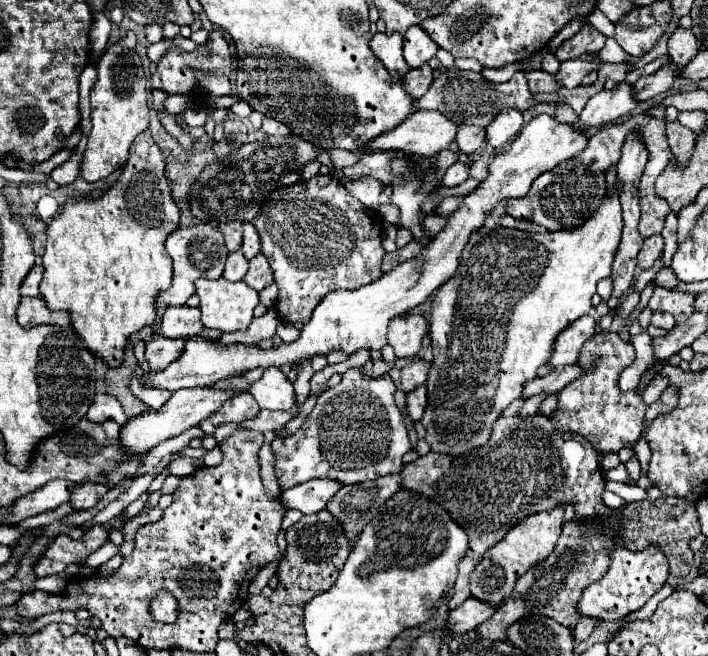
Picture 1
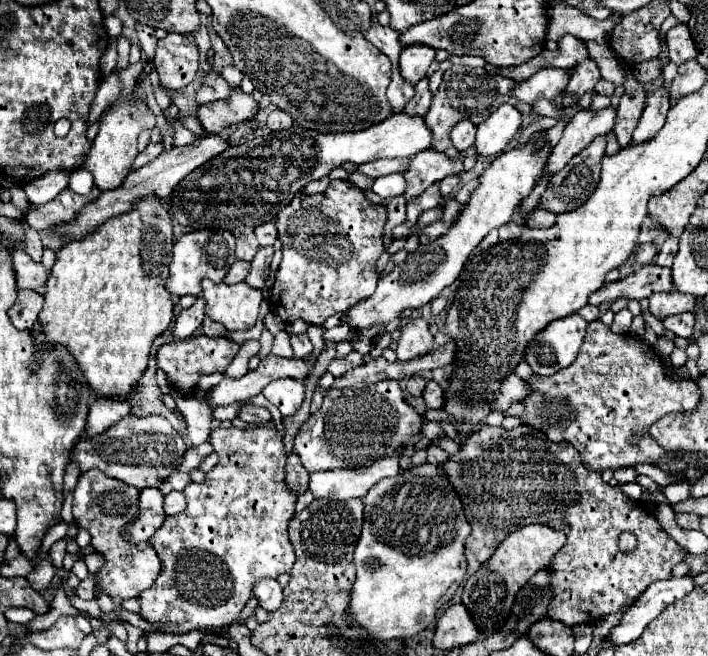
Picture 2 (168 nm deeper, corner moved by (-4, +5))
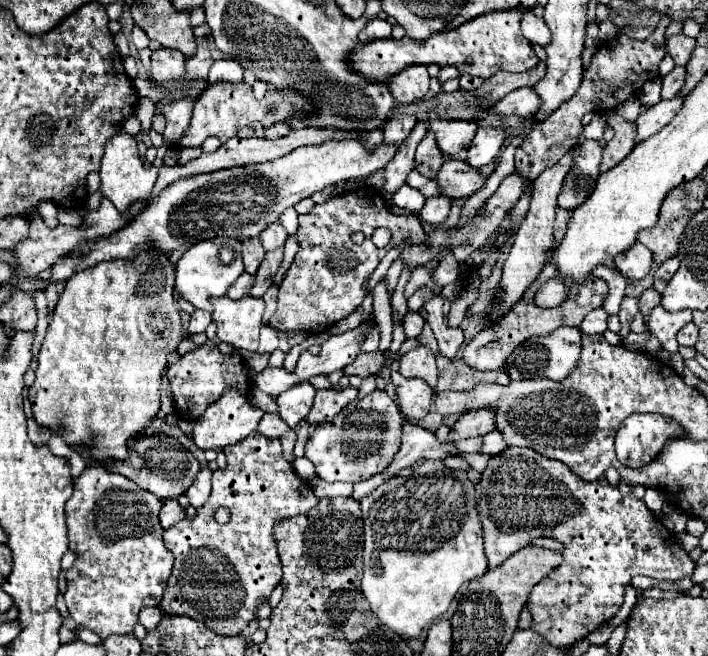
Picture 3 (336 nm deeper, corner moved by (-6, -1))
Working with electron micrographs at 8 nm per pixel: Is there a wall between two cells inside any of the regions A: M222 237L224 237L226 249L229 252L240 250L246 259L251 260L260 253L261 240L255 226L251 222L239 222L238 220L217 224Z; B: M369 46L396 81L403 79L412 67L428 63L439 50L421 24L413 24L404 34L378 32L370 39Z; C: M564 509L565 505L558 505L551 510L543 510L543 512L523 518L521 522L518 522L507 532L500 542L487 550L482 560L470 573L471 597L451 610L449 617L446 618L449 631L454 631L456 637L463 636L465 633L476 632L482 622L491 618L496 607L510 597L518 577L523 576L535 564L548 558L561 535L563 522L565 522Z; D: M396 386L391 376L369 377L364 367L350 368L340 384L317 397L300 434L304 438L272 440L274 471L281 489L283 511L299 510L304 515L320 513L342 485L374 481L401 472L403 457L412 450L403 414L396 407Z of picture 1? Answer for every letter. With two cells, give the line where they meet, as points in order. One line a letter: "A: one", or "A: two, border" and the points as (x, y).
A: two, border (243, 223), (242, 236), (239, 248)
B: two, border (403, 34), (402, 57), (410, 68)
C: two, border (471, 597), (489, 601), (496, 606)
D: two, border (342, 484), (328, 477), (316, 477), (281, 491)

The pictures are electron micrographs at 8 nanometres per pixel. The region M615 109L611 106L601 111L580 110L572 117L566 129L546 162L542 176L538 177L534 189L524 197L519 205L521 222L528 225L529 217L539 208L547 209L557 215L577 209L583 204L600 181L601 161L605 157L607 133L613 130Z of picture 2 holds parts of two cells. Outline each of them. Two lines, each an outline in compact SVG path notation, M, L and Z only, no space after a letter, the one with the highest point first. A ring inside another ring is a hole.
M611 106L601 109L601 111L593 110L580 110L576 115L572 117L572 122L566 125L566 129L562 134L562 139L560 139L553 151L550 153L550 157L546 162L546 168L543 169L542 176L538 177L534 189L531 190L531 193L527 194L527 197L524 197L519 205L519 210L521 213L521 222L525 225L528 225L529 217L533 213L537 212L541 206L541 200L543 193L548 188L550 181L552 180L553 175L556 175L559 171L564 169L564 166L569 163L569 161L578 153L590 145L590 142L596 137L606 136L607 133L613 130L615 124L615 109Z
M607 136L596 137L587 145L582 152L574 156L562 171L553 175L548 188L543 193L541 200L542 209L547 209L551 213L557 215L577 209L580 204L583 204L592 192L595 191L600 181L601 161L605 157L605 149Z

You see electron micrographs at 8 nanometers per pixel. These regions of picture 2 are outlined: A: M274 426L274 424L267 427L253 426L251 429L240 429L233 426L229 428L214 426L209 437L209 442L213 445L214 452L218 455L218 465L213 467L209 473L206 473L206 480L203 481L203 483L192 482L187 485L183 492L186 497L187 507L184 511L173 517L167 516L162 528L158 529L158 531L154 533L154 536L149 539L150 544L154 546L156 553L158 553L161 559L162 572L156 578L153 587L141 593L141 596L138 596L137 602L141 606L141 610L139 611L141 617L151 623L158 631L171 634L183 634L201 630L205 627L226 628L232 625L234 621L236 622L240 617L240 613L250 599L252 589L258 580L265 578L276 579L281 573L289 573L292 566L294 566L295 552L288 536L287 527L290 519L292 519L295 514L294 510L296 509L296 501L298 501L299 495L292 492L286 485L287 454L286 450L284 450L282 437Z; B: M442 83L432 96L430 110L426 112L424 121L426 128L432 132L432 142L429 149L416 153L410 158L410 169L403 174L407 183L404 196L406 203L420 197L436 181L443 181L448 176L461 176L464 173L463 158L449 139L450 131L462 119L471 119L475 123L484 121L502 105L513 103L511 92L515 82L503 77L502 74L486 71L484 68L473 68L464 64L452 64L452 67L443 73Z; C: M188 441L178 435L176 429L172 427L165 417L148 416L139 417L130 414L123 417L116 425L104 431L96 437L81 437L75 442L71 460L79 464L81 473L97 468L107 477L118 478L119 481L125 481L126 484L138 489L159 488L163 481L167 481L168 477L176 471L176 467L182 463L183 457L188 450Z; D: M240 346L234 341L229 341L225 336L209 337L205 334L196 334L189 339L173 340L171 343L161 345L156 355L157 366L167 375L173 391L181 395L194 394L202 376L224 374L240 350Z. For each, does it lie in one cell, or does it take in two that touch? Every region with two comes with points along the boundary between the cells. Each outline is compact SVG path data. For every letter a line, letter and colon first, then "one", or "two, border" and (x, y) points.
A: one
B: two, border (430, 148), (451, 157), (461, 157)
C: one
D: one

